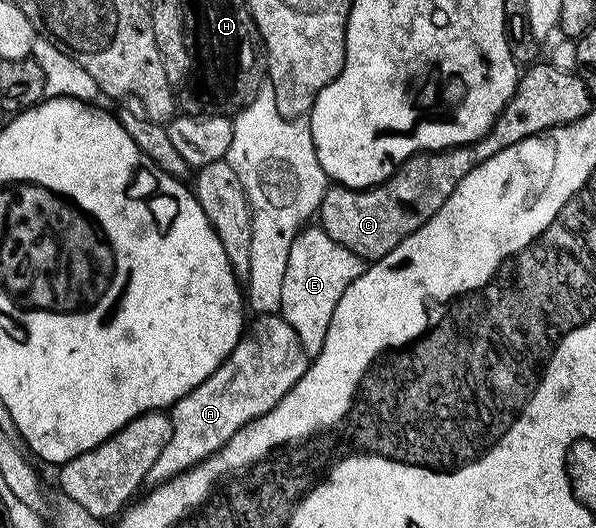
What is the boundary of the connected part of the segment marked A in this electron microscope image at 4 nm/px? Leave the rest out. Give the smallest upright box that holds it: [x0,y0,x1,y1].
[147,314,309,485]

